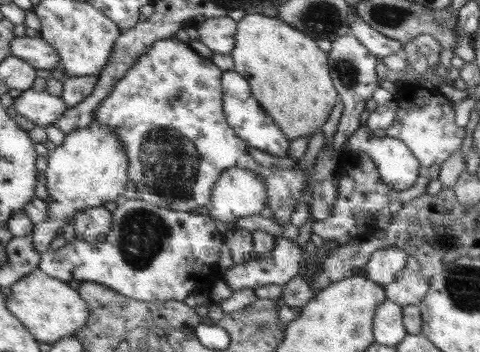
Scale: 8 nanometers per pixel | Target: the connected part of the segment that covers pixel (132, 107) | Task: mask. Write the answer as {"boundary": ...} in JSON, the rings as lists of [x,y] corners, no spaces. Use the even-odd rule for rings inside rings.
{"boundary":[[[176,35],[169,36],[169,38],[163,38],[159,42],[155,42],[149,52],[139,60],[138,64],[135,64],[129,74],[117,84],[117,88],[113,90],[111,96],[99,106],[99,112],[97,112],[97,121],[99,123],[105,123],[111,127],[117,129],[118,134],[122,136],[124,142],[126,143],[126,148],[130,152],[130,158],[132,159],[132,168],[130,171],[131,176],[131,186],[136,186],[137,192],[141,199],[146,202],[151,202],[152,204],[157,204],[163,208],[169,208],[170,210],[175,210],[179,212],[192,212],[203,207],[207,207],[211,203],[211,193],[214,192],[215,182],[221,177],[222,173],[230,169],[231,166],[239,166],[240,168],[248,168],[248,170],[255,171],[259,175],[259,178],[264,180],[264,183],[267,183],[266,194],[268,196],[268,208],[273,211],[275,214],[275,221],[281,225],[287,225],[291,222],[290,217],[293,214],[295,209],[295,203],[297,199],[301,197],[304,191],[309,190],[308,187],[308,178],[306,175],[302,174],[300,167],[296,164],[293,170],[287,170],[284,168],[271,168],[265,169],[260,164],[255,162],[246,151],[246,144],[242,142],[242,139],[239,139],[235,135],[235,130],[230,124],[226,121],[225,111],[223,110],[222,102],[223,96],[225,96],[225,91],[222,88],[222,71],[213,63],[212,59],[204,58],[200,56],[188,43],[182,42],[179,40]]]}

